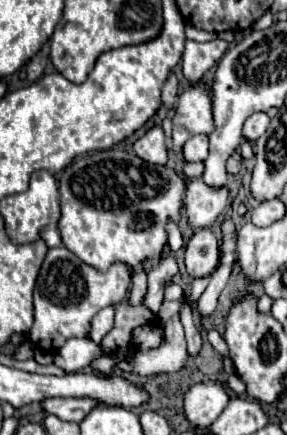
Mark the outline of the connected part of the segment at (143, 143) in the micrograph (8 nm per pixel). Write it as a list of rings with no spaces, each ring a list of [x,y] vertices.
[[[152,126],[144,136],[134,142],[134,152],[152,164],[166,164],[168,150],[164,144],[164,132],[160,126]]]

